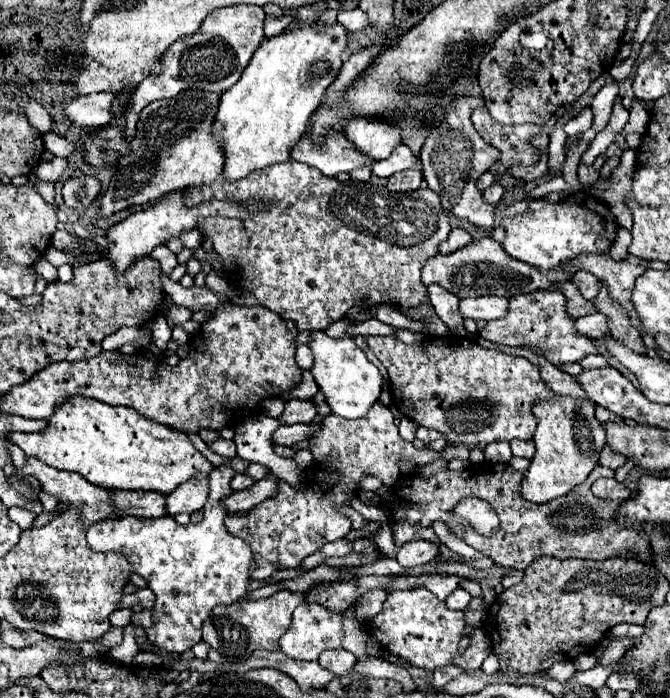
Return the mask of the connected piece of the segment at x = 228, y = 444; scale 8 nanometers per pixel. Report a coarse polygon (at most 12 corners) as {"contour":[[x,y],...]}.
{"contour":[[217,438],[209,448],[221,456],[235,458],[235,442]]}

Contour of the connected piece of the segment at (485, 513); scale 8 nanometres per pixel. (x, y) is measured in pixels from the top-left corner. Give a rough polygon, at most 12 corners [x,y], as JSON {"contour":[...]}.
{"contour":[[461,500],[455,514],[483,536],[491,536],[499,518],[485,500]]}

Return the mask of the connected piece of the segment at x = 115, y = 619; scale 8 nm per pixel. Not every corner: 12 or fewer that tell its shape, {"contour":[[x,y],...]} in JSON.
{"contour":[[115,610],[109,620],[113,626],[127,626],[131,610]]}

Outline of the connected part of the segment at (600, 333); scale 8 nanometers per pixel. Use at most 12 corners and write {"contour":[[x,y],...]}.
{"contour":[[607,316],[577,318],[583,336],[599,340],[609,334]]}

